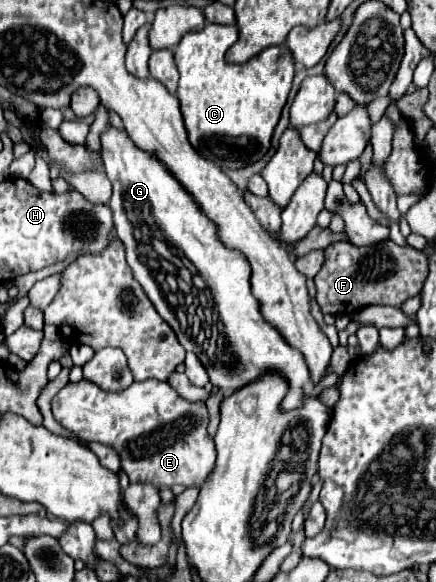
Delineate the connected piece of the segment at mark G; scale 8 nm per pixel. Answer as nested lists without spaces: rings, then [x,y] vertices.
[[[110,126],[110,132],[102,134],[102,160],[112,182],[112,198],[108,206],[114,216],[116,234],[126,246],[126,260],[134,270],[134,278],[142,284],[158,314],[176,332],[178,342],[186,352],[198,356],[208,372],[210,384],[224,392],[236,392],[246,384],[256,382],[266,372],[276,372],[288,382],[288,394],[280,404],[280,412],[300,408],[306,398],[306,384],[310,382],[306,360],[300,350],[286,344],[284,336],[262,318],[260,302],[250,292],[250,266],[246,264],[246,258],[240,252],[228,250],[218,240],[214,224],[204,218],[192,196],[176,184],[162,162],[136,148],[124,130]]]

